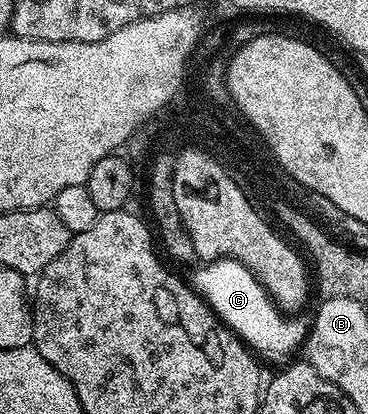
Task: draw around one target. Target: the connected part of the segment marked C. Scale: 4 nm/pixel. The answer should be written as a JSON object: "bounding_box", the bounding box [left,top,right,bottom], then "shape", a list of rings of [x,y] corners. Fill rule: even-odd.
{"bounding_box":[189,260,314,367],"shape":[[[215,260],[204,262],[189,278],[189,284],[197,294],[213,309],[213,313],[264,364],[281,367],[294,360],[295,354],[306,344],[312,329],[314,314],[302,311],[296,315],[285,314],[270,299],[269,293],[249,268],[243,267],[237,260]]]}

